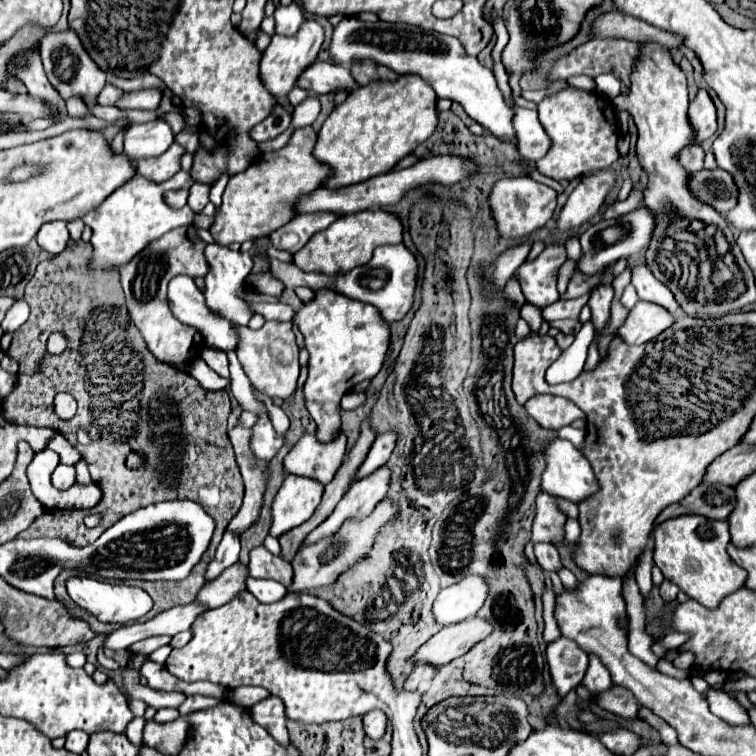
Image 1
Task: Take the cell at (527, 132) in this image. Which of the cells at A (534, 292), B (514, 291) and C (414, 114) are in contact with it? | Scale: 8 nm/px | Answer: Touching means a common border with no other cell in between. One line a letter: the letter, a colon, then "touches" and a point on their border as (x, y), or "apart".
A: apart
B: apart
C: apart

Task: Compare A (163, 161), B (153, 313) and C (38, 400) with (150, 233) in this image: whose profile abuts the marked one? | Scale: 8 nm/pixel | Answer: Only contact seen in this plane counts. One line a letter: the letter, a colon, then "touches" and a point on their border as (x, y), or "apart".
A: touches (157, 182)
B: touches (153, 240)
C: touches (91, 260)

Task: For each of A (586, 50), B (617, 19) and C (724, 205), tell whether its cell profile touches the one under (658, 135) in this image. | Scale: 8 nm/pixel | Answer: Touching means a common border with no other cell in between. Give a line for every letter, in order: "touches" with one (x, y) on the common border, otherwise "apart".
A: touches (633, 68)
B: touches (656, 44)
C: touches (702, 200)

